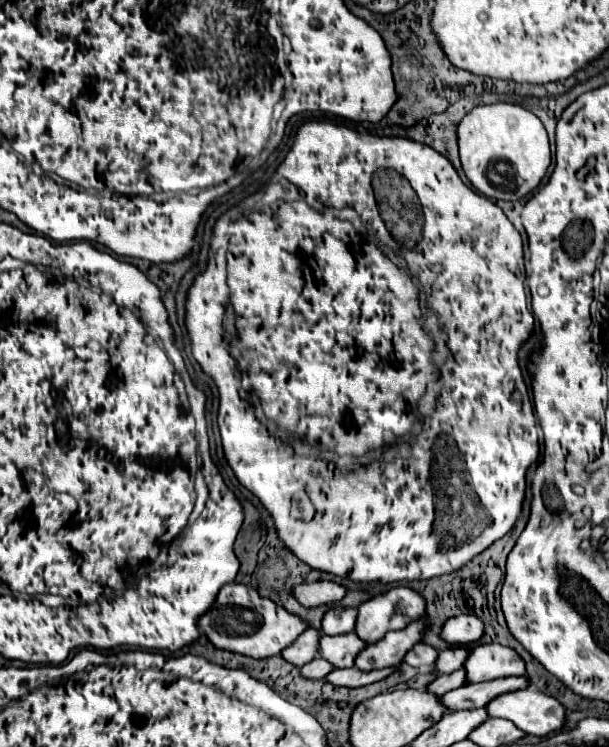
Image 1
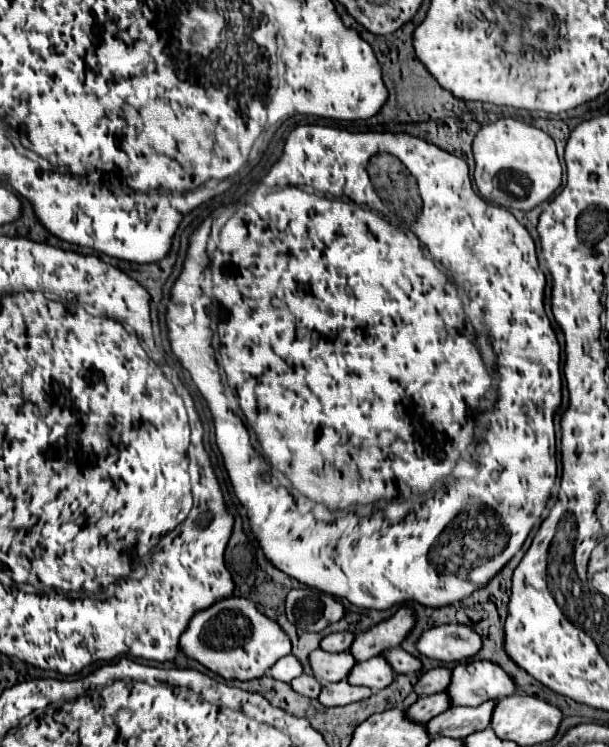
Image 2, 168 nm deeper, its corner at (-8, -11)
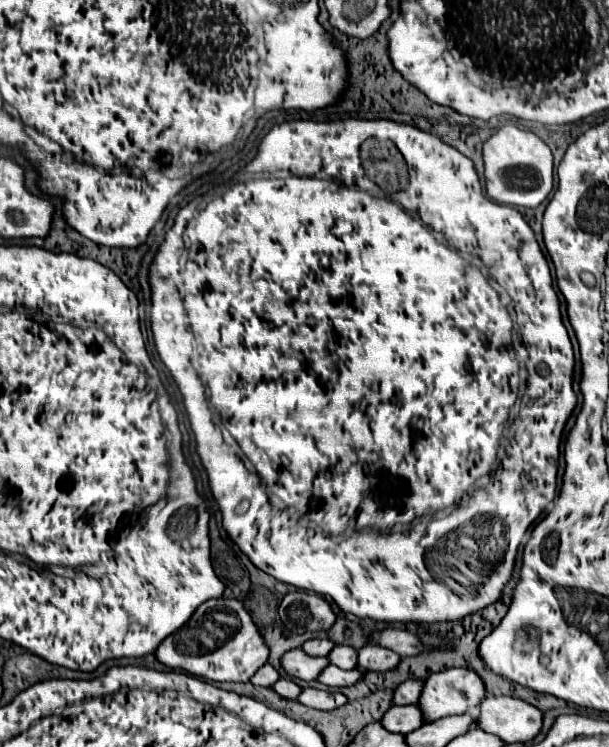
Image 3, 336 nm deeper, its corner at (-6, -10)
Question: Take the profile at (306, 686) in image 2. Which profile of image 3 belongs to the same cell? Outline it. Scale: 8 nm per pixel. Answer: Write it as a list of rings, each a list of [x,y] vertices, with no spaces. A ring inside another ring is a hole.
[[[281,678],[279,682],[275,682],[275,688],[273,690],[277,694],[281,694],[283,698],[291,698],[291,700],[295,700],[303,692],[301,686],[297,686],[293,680],[287,680],[287,678]]]

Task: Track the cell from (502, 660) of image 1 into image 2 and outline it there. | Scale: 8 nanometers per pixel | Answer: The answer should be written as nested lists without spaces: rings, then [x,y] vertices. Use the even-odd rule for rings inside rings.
[[[491,661],[459,663],[451,671],[451,683],[447,687],[453,705],[477,707],[489,699],[501,699],[515,693],[511,677]]]

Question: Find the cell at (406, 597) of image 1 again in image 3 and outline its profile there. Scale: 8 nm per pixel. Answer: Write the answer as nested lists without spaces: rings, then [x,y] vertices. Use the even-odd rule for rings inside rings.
[[[335,646],[335,650],[331,650],[329,654],[329,662],[343,668],[343,670],[351,670],[357,668],[357,648],[353,646]]]

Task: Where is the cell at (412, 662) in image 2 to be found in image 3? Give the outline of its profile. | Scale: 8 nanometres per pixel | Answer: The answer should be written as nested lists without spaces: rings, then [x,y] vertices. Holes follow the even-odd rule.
[[[367,644],[359,650],[359,664],[365,670],[379,670],[379,672],[389,672],[397,668],[401,662],[401,656],[395,654],[393,650],[387,650],[379,644]]]

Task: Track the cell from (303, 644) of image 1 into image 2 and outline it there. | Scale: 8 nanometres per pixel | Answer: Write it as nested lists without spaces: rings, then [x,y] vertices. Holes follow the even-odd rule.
[[[293,655],[281,657],[281,661],[277,661],[277,663],[267,671],[269,677],[273,677],[273,679],[277,679],[277,681],[285,681],[285,683],[289,683],[289,681],[295,679],[295,677],[299,677],[301,673],[303,673],[301,663],[299,663]]]

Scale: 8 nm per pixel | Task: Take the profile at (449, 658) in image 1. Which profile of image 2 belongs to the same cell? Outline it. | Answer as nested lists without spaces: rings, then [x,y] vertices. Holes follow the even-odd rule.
[[[435,667],[435,669],[429,669],[427,673],[423,673],[415,685],[415,693],[417,695],[433,695],[433,693],[441,693],[449,687],[449,677],[451,677],[451,671],[445,669],[445,667]]]

